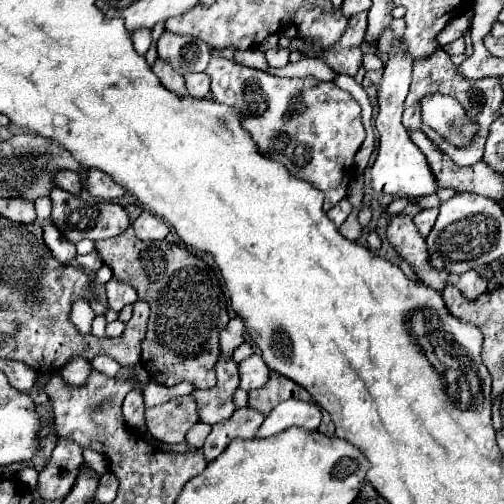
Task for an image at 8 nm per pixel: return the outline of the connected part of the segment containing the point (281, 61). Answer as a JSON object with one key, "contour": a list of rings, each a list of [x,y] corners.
{"contour":[[[274,47],[264,53],[270,67],[284,67],[288,63],[288,55],[290,55],[290,51],[282,49],[282,47]]]}

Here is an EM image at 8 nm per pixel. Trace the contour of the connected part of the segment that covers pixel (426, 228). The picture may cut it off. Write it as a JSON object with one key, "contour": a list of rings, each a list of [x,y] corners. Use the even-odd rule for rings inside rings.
{"contour":[[[424,209],[414,217],[414,223],[418,227],[418,231],[426,237],[430,233],[430,229],[434,227],[434,221],[438,217],[438,209]]]}

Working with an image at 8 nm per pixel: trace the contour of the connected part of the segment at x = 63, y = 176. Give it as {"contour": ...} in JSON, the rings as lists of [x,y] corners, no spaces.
{"contour":[[[58,171],[56,173],[56,185],[70,191],[72,195],[78,195],[82,189],[82,183],[80,183],[80,177],[76,171]]]}

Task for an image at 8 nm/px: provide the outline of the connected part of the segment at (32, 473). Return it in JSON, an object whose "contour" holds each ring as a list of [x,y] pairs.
{"contour":[[[27,466],[19,473],[19,478],[31,488],[35,488],[38,483],[38,475],[38,472],[32,466]]]}

